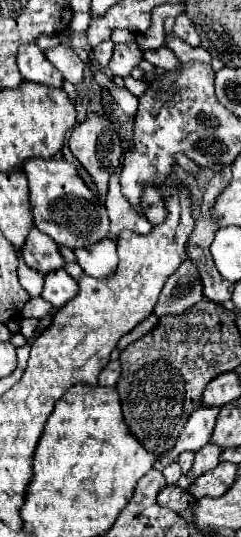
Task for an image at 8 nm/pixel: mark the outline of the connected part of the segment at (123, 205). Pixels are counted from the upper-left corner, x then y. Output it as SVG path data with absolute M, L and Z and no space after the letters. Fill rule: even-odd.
M121 166L111 174L111 178L109 178L109 192L105 196L105 208L107 208L109 220L111 220L109 238L117 240L121 230L133 230L137 234L149 234L153 226L147 222L145 216L141 216L139 212L133 210L133 206L129 206L129 200L121 192L119 170L121 170Z

